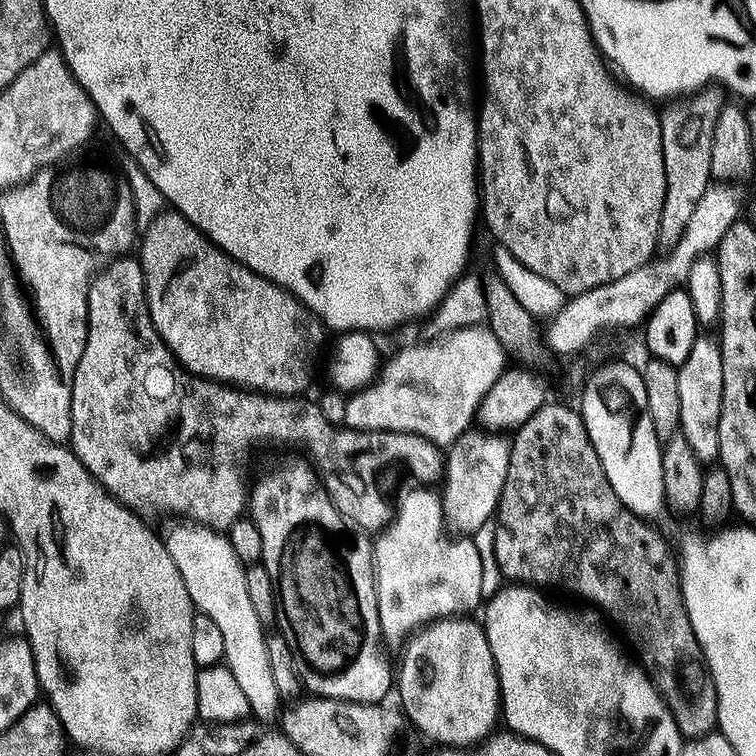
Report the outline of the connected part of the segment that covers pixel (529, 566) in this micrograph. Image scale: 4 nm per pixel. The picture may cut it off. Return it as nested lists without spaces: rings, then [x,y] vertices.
[[[545,402],[521,428],[515,429],[510,443],[509,466],[506,470],[505,484],[502,486],[499,503],[494,513],[496,524],[496,533],[494,534],[495,571],[500,571],[508,579],[505,581],[515,582],[520,586],[531,586],[537,590],[557,588],[560,592],[569,592],[570,595],[577,596],[580,600],[585,600],[588,603],[585,605],[599,610],[605,617],[608,615],[624,631],[625,638],[632,643],[632,648],[636,651],[637,656],[635,656],[635,659],[640,667],[647,672],[648,677],[652,679],[652,685],[666,702],[666,706],[678,726],[681,737],[695,738],[713,731],[717,727],[716,715],[718,714],[716,687],[712,681],[712,671],[708,668],[708,659],[705,658],[702,646],[694,634],[694,626],[690,626],[690,618],[684,605],[684,595],[680,589],[680,565],[677,557],[674,555],[673,545],[671,548],[664,541],[664,536],[658,529],[651,528],[648,525],[651,523],[647,519],[635,516],[620,501],[618,494],[614,494],[614,486],[610,486],[610,482],[606,478],[606,470],[602,470],[602,462],[598,458],[598,450],[594,450],[594,442],[590,442],[590,438],[586,434],[586,421],[581,418],[579,411],[573,405],[571,408],[568,404]]]

